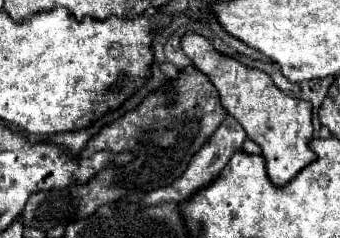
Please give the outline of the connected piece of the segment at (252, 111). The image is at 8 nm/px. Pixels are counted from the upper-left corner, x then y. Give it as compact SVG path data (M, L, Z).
M187 32L181 38L181 48L193 60L193 64L203 74L209 76L209 80L213 82L213 86L221 96L223 108L245 128L247 136L261 146L267 166L267 176L271 182L283 186L301 168L305 168L315 160L315 154L307 146L313 136L311 102L295 100L287 96L273 84L267 72L249 68L239 60L221 54L219 50L213 48L213 44L205 36L197 32Z

